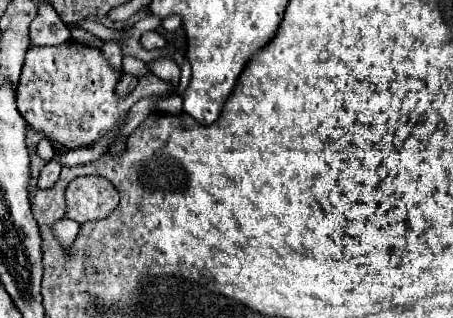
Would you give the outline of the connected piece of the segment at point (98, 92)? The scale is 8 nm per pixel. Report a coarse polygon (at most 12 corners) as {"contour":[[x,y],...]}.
{"contour":[[78,42],[26,52],[18,110],[68,150],[110,136],[154,74],[116,94],[122,72]]}

